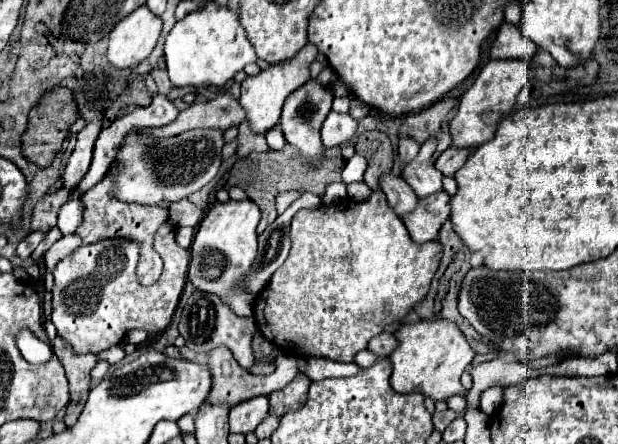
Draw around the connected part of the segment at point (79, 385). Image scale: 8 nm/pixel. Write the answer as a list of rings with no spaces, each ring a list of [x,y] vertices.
[[[59,336],[53,340],[53,352],[55,356],[61,360],[67,380],[69,380],[69,406],[67,406],[67,414],[63,418],[63,422],[67,426],[73,426],[85,406],[87,400],[87,392],[91,388],[91,370],[97,364],[97,356],[95,354],[87,354],[87,356],[75,356],[71,352],[71,348],[67,348],[67,342],[61,340]]]

